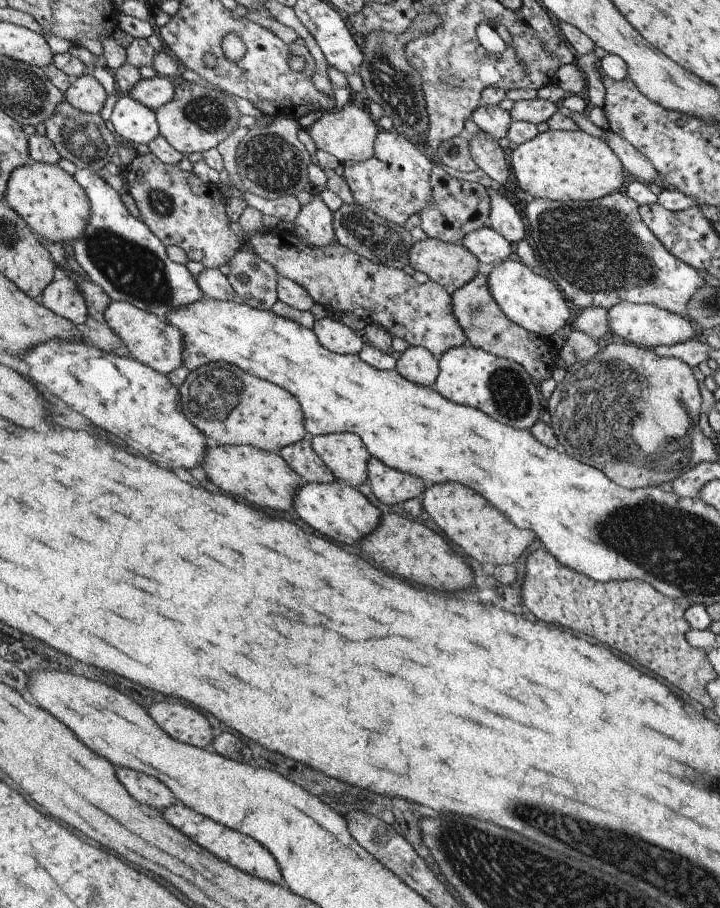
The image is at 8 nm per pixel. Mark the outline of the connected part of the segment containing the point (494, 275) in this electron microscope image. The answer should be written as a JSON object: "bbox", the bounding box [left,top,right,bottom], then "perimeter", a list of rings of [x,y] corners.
{"bbox":[487,256,570,337],"perimeter":[[[512,256],[501,263],[495,264],[494,269],[487,276],[489,291],[494,297],[498,306],[508,319],[512,320],[518,326],[525,328],[527,331],[533,332],[541,337],[548,337],[555,332],[560,332],[563,326],[570,322],[570,305],[566,304],[563,292],[552,283],[549,279],[536,274],[534,270],[530,270],[527,265],[515,256]]]}

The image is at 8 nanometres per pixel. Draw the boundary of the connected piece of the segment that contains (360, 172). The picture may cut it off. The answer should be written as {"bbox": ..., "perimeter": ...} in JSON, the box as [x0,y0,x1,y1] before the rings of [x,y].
{"bbox":[343,129,434,227],"perimeter":[[[381,129],[375,138],[374,154],[365,161],[343,163],[343,177],[353,199],[366,210],[401,227],[412,214],[421,213],[433,197],[431,170],[434,163],[408,139],[392,130]]]}

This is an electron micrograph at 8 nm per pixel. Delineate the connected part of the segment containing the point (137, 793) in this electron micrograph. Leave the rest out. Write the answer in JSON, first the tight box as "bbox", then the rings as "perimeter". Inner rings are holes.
{"bbox":[118,768,178,812],"perimeter":[[[118,768],[121,783],[128,789],[130,796],[143,805],[157,808],[160,812],[178,802],[177,797],[158,777],[134,772],[129,768]]]}

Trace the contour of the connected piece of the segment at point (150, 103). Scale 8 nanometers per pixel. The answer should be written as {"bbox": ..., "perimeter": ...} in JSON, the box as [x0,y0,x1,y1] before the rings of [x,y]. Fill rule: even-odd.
{"bbox":[128,75,174,111],"perimeter":[[[158,75],[151,79],[140,79],[128,95],[155,111],[174,96],[174,82],[173,78]]]}

